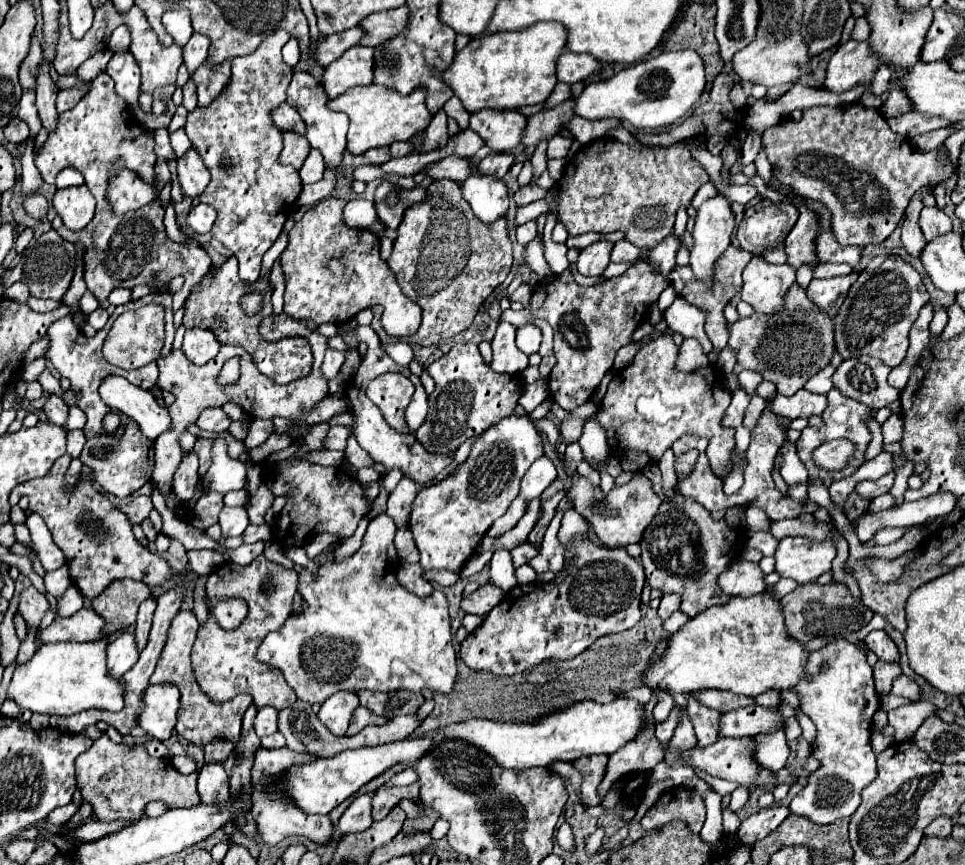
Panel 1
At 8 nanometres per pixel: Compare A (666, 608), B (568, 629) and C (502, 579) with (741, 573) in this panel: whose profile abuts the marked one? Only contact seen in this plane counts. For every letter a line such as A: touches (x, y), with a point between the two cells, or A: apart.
A: apart
B: apart
C: apart

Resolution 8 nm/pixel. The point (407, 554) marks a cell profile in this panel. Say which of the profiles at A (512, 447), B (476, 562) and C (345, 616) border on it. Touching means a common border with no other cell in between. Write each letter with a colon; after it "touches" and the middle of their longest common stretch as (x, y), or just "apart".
A: touches (415, 543)
B: apart
C: touches (394, 546)

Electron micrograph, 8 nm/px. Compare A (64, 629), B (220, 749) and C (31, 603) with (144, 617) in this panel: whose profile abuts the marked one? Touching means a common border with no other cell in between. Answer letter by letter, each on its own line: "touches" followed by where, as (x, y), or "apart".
A: apart
B: apart
C: apart

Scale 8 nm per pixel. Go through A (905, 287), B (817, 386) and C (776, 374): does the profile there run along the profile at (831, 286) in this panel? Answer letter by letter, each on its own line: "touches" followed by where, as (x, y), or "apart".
A: touches (847, 292)
B: apart
C: touches (817, 304)

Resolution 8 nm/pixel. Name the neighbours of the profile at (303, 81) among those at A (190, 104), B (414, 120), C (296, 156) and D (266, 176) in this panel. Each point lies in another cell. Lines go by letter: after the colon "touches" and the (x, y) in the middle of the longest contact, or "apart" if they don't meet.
A: apart
B: touches (348, 120)
C: touches (308, 141)
D: touches (287, 86)

